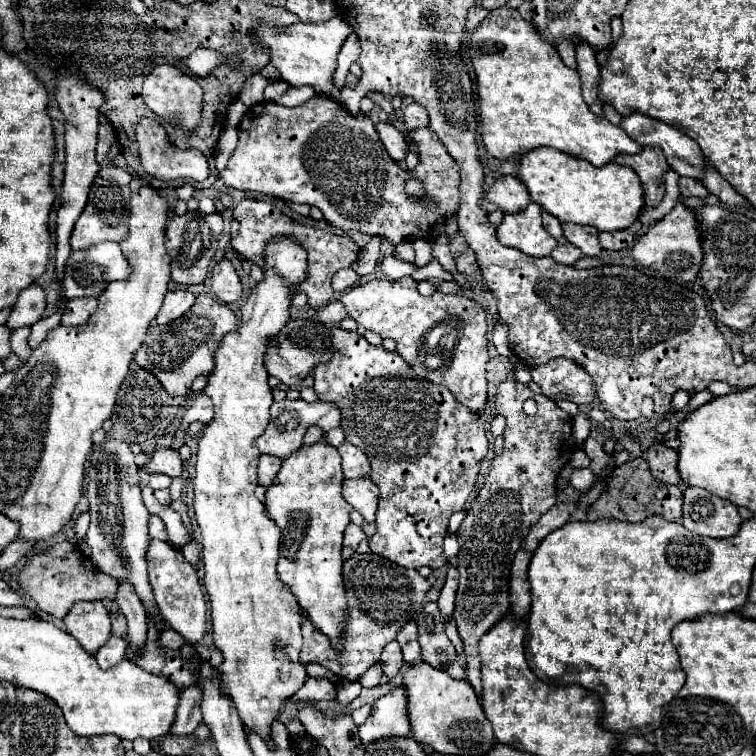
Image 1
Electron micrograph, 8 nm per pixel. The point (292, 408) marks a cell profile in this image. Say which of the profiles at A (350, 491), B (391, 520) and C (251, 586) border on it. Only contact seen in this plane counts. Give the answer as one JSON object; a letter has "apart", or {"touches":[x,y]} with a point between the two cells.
{"A":"apart","B":{"touches":[338,407]},"C":{"touches":[264,430]}}

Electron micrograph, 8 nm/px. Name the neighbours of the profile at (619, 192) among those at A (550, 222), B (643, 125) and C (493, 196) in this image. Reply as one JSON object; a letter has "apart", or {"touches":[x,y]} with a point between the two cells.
{"A":{"touches":[552,215]},"B":"apart","C":{"touches":[524,187]}}

